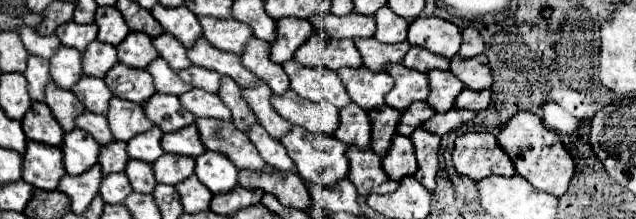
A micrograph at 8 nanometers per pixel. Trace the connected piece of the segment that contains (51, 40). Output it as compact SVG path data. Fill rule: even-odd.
M24 26L20 30L20 38L22 38L22 44L28 50L28 54L34 54L34 56L40 56L46 60L50 60L56 54L56 50L60 48L56 34L40 36L40 34L36 34L36 30L32 30L28 26Z

